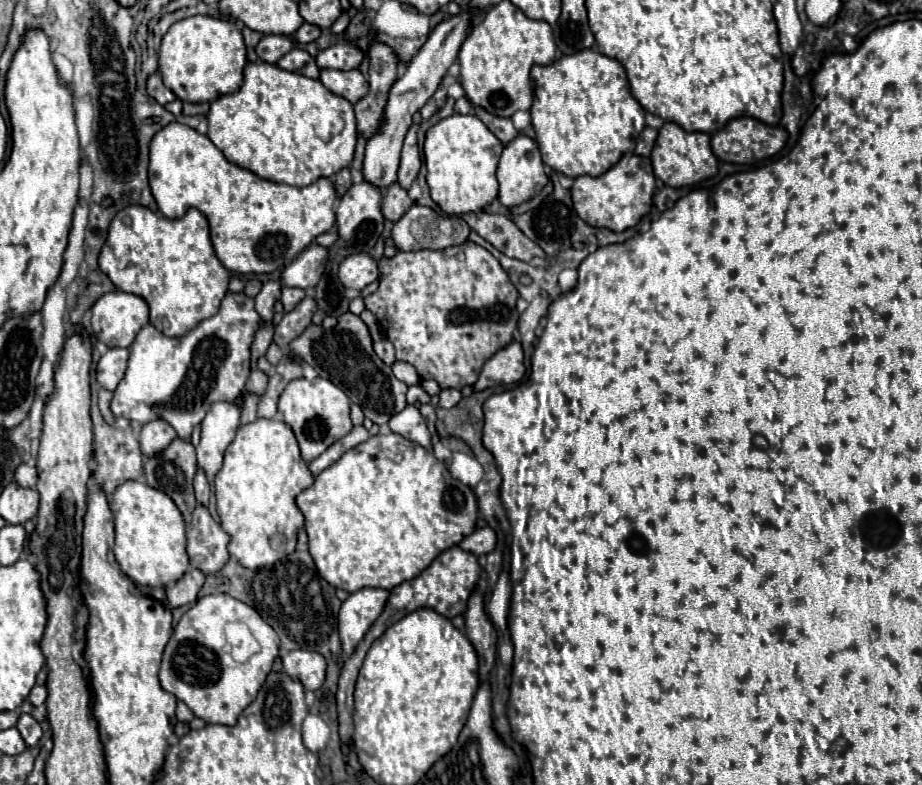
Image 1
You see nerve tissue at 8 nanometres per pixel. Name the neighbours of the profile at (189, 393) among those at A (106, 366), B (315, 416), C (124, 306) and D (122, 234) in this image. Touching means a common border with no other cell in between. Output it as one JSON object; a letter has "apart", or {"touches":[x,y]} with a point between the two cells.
{"A":{"touches":[124,371]},"B":"apart","C":{"touches":[136,334]},"D":{"touches":[193,328]}}

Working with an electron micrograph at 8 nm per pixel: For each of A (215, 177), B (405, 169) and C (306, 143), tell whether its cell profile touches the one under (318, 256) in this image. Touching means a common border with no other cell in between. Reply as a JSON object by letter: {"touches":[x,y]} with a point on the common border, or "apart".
{"A":{"touches":[296,257]},"B":"apart","C":"apart"}

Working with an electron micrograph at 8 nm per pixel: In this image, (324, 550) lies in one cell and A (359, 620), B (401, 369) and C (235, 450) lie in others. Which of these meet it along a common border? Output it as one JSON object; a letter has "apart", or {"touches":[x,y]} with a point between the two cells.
{"A":{"touches":[371,587]},"B":"apart","C":{"touches":[296,503]}}

